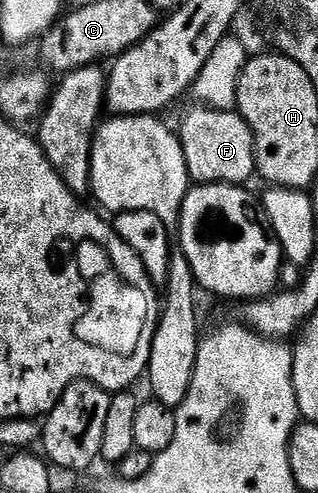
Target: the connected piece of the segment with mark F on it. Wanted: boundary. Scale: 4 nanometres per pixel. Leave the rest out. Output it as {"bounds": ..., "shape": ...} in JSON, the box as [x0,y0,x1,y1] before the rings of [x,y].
{"bounds":[179,107,257,185],"shape":[[[196,107],[185,113],[181,121],[179,136],[186,156],[187,171],[194,182],[203,185],[240,185],[246,184],[249,176],[254,176],[257,168],[255,159],[255,147],[253,146],[253,132],[251,127],[242,119],[241,114],[227,109],[210,109],[208,107]]]}

